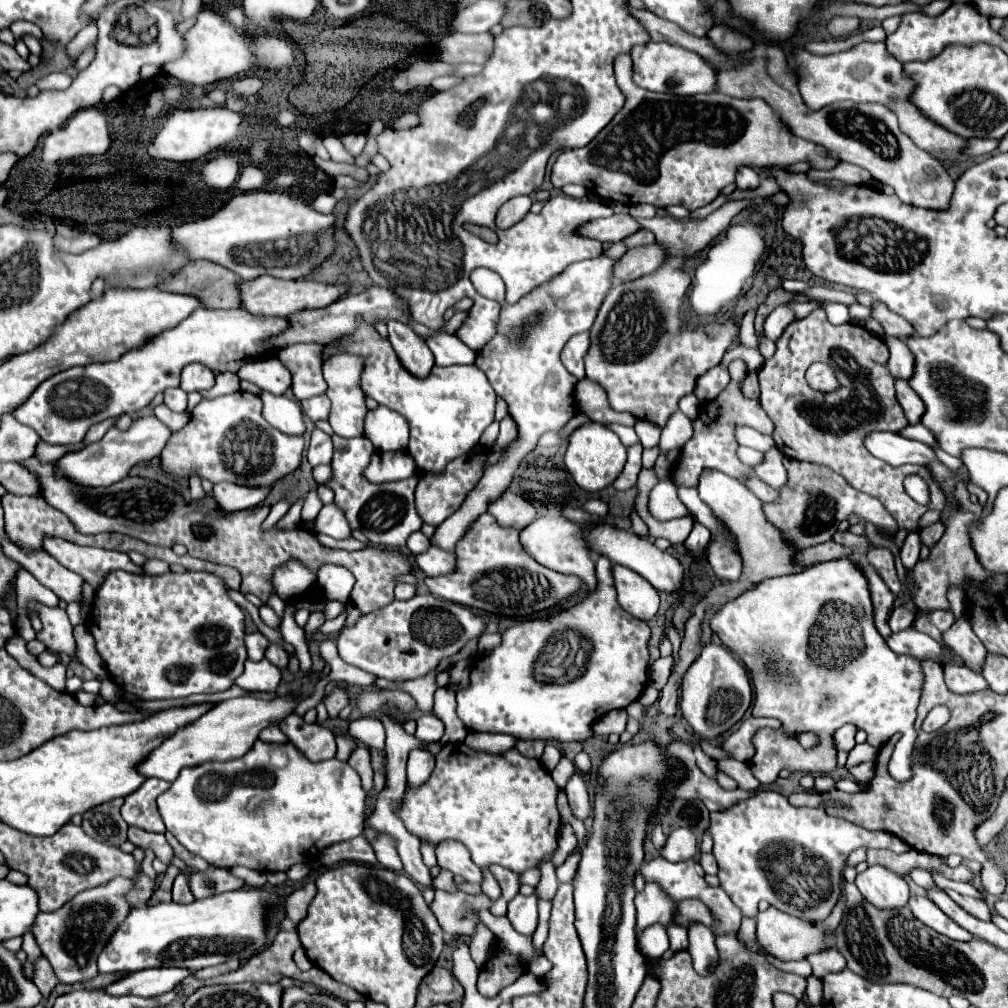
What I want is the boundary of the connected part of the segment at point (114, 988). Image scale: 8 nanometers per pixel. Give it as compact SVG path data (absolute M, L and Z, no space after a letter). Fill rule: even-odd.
M150 968L150 970L140 970L134 972L114 984L108 986L108 994L112 996L124 996L124 994L134 994L134 996L144 996L152 998L164 992L174 990L182 980L192 976L194 970L190 968Z

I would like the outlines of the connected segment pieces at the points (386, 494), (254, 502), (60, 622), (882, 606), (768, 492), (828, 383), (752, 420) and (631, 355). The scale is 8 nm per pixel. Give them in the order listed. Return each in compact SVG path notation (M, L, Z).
M332 434L332 440L334 440L334 458L332 458L334 478L328 482L328 486L334 490L336 494L334 502L344 510L350 528L362 530L372 544L392 546L392 548L404 546L406 538L412 532L420 530L422 526L422 520L420 516L416 516L416 508L414 508L414 488L418 484L420 474L412 474L410 478L392 484L378 484L378 486L370 484L368 480L364 480L362 472L372 456L372 448L374 448L372 442L366 436L346 440L336 434Z
M220 482L214 486L214 498L218 500L218 506L224 508L226 512L258 506L260 502L266 500L268 492L270 488L244 488L228 482Z
M30 600L26 606L28 614L38 614L38 618L42 620L44 632L38 634L36 638L40 642L46 644L46 648L50 652L66 652L72 660L76 660L76 642L72 636L72 624L68 620L68 614L64 608L50 608L44 606L38 600Z
M850 554L848 560L852 560L852 562L860 568L860 572L864 574L864 578L866 578L866 582L868 582L868 588L870 588L870 596L872 596L876 630L878 630L884 638L888 638L888 636L892 634L888 620L894 608L894 594L888 590L888 586L882 582L882 578L876 574L876 570L874 570L864 558L858 558L858 556Z
M750 476L748 480L744 480L744 484L746 484L746 486L754 492L754 496L760 498L764 504L776 500L776 496L778 496L778 492L776 492L774 488L770 488L768 484L764 484L764 482L762 482L760 478L756 478L756 476Z
M816 362L808 368L806 380L814 390L820 390L820 392L832 392L838 388L838 380L836 380L832 368L822 362Z
M732 360L728 364L728 370L730 370L730 384L728 388L714 400L714 404L718 406L716 410L716 418L712 422L706 422L708 416L706 413L706 404L703 402L700 406L699 414L694 420L692 420L692 426L694 426L694 434L692 438L682 446L682 458L678 460L678 464L674 464L672 468L672 474L670 474L670 482L674 486L686 486L686 488L696 488L698 484L698 476L704 468L712 468L712 470L720 470L736 480L744 480L752 474L752 468L750 466L744 466L738 456L736 456L736 450L738 450L738 442L736 442L736 436L734 436L734 430L738 426L750 426L762 434L772 434L774 432L774 424L772 420L766 416L766 412L760 408L758 400L748 400L742 396L740 392L740 382L744 380L748 368L742 360Z
M682 258L668 260L656 274L612 286L590 328L592 344L584 360L586 376L606 390L614 410L630 412L660 428L678 410L678 400L692 394L698 376L722 360L738 334L734 322L710 324L704 330L684 326L680 306L690 276L682 272L682 264Z

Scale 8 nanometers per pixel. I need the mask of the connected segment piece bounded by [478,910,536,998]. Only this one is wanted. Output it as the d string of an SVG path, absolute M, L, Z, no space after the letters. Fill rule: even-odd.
M480 912L480 920L484 926L488 926L494 936L496 936L496 950L492 952L490 960L484 964L484 968L480 970L480 976L478 976L478 992L486 998L494 998L494 994L500 992L500 988L512 984L522 972L526 972L526 964L536 958L536 952L532 948L532 938L524 936L524 934L518 934L512 924L508 922L506 916L494 916L490 912Z

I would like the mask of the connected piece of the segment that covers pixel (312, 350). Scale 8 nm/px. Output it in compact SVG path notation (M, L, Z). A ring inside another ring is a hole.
M298 343L288 346L278 352L278 360L290 371L296 400L302 402L326 392L327 384L322 378L322 345Z

